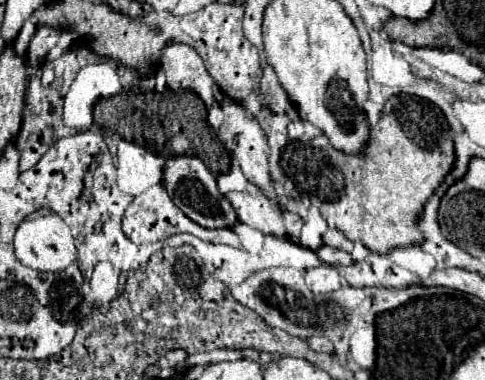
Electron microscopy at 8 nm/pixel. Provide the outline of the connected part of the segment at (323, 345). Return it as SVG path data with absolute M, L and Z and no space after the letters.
M313 336L313 338L309 338L309 346L311 346L315 352L327 352L327 354L333 352L333 344L331 344L327 338L323 338L323 336Z

